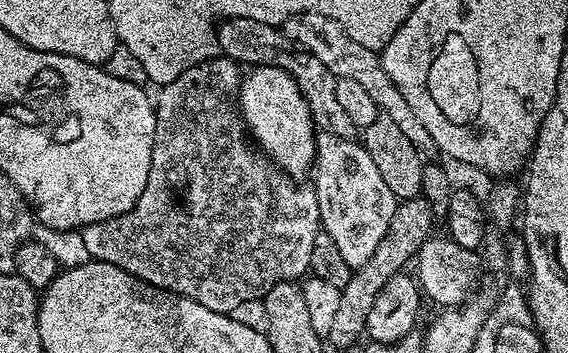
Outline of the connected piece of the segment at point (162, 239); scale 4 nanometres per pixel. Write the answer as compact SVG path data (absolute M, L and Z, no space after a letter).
M216 57L193 65L189 69L185 69L185 73L181 73L181 77L177 77L171 83L162 84L158 88L159 99L157 95L154 100L155 144L149 169L149 181L145 181L145 189L141 193L141 197L133 209L112 219L89 225L82 228L81 231L85 249L89 249L94 262L117 265L117 269L125 269L125 273L129 273L149 285L159 287L162 291L172 291L174 295L191 298L193 301L205 305L206 309L215 310L217 314L225 315L230 315L232 309L236 305L242 305L244 301L262 299L269 293L269 289L273 289L275 283L302 280L311 270L313 240L319 236L321 230L319 206L314 186L299 187L303 185L297 185L296 180L284 175L281 168L268 155L253 146L243 117L239 113L239 105L235 96L240 82L240 64L226 57Z

